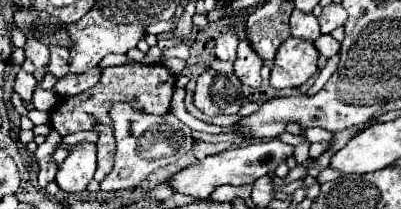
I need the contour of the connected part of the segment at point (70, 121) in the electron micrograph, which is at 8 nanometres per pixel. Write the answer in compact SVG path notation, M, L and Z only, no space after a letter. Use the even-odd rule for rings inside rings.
M126 63L126 65L108 67L102 71L100 81L92 89L88 89L80 95L74 95L74 97L66 97L50 111L50 127L62 137L70 135L70 133L78 133L78 131L96 131L98 133L98 169L94 173L94 179L102 181L112 171L114 149L116 149L112 125L108 121L108 105L112 105L116 101L128 101L128 103L136 105L138 109L144 109L146 113L164 115L170 109L174 83L176 83L174 73L166 67L162 67L160 63L156 63L156 65Z

